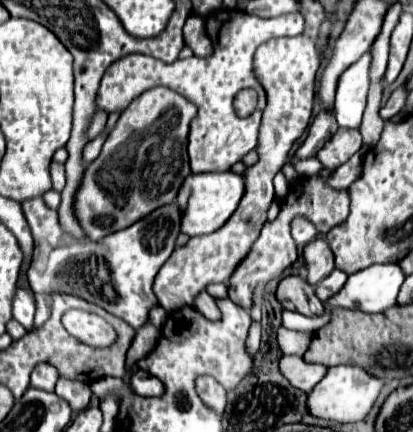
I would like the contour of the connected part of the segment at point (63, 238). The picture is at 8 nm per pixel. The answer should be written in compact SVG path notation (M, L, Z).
M41 197L23 201L21 207L35 239L33 263L29 269L29 285L35 293L73 293L75 297L125 319L133 329L139 329L149 321L149 309L159 305L153 293L155 275L171 257L179 235L181 213L175 203L155 209L131 227L115 231L99 241L75 241L59 225L57 211L49 209Z

